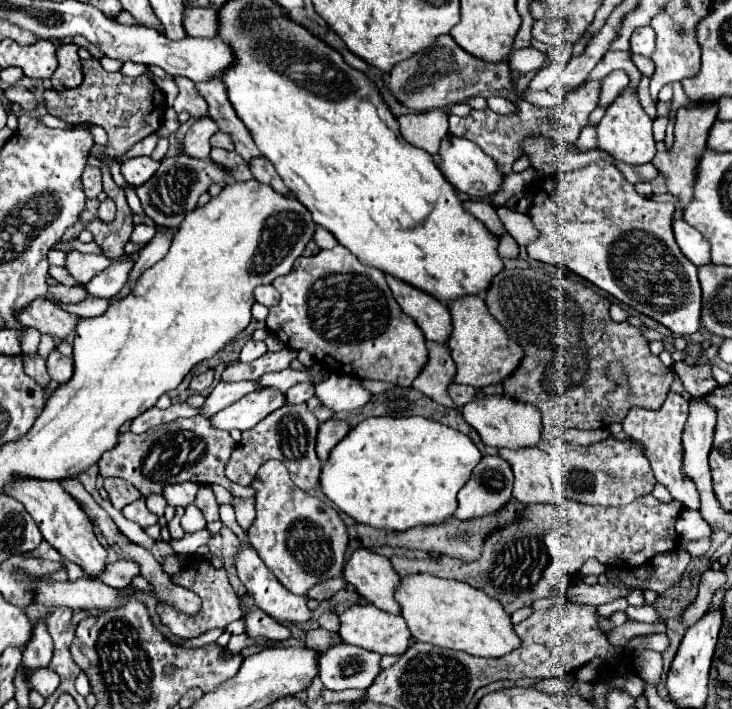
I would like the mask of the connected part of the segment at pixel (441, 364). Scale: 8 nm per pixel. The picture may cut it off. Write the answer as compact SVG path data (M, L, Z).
M427 341L427 349L429 349L429 361L413 381L413 387L441 405L457 409L447 395L447 387L455 377L455 363L451 359L449 347L443 343Z

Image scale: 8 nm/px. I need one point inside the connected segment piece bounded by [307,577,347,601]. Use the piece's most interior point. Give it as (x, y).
(327, 588)

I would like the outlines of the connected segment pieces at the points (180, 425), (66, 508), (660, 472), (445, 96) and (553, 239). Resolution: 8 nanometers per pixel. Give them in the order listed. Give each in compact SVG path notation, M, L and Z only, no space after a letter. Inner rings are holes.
M197 415L191 419L175 419L163 427L153 427L141 435L131 431L119 433L117 445L103 453L99 459L99 473L103 477L121 477L135 485L143 497L161 493L165 485L193 481L199 485L219 483L231 491L233 497L251 497L253 491L231 483L225 477L225 465L237 443L231 439L229 431L219 431L209 427L209 419Z
M15 477L13 481L7 483L5 487L7 495L19 499L29 515L35 519L39 525L45 541L53 545L61 557L67 561L79 563L89 577L97 577L97 573L103 571L107 563L107 551L105 547L97 541L93 533L91 521L87 521L87 515L79 507L79 503L59 485L59 481L43 481L43 479L29 479L29 477Z
M669 393L663 407L659 407L657 411L647 411L647 409L639 409L633 407L627 417L623 419L623 431L627 435L629 441L639 443L643 447L645 457L651 463L651 469L655 473L655 479L659 483L663 483L673 499L679 499L685 507L689 509L699 509L699 493L695 489L695 483L691 479L687 479L685 471L683 471L683 425L689 413L689 405L687 399L679 393Z
M451 35L437 37L429 47L411 55L403 63L397 63L383 75L393 95L409 109L423 111L433 107L445 107L449 103L465 101L465 97L493 93L503 87L511 89L511 69L507 63L487 63L475 55L463 51Z
M599 161L585 169L571 171L565 177L545 177L535 183L527 215L539 231L539 237L525 249L531 259L571 269L625 305L659 321L673 333L691 335L701 327L701 287L697 281L697 267L679 251L675 243L671 231L673 213L673 203L657 203L641 197L615 165Z

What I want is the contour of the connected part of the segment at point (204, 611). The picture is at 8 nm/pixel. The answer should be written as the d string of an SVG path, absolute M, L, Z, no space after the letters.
M191 559L191 561L189 561L189 565L187 565L179 575L173 577L173 581L177 581L179 585L183 585L183 587L195 591L195 593L201 597L203 607L201 607L199 615L187 617L187 615L175 611L173 607L169 607L169 605L165 605L165 603L159 603L159 605L157 605L157 613L159 613L161 621L163 621L175 635L179 635L179 637L183 637L183 639L199 637L199 635L203 635L205 631L209 631L209 629L213 629L213 627L223 627L223 629L225 629L227 623L231 623L231 621L235 621L235 619L241 617L239 599L237 599L233 587L229 585L225 571L223 571L223 569L215 569L211 563L201 561L201 559Z

